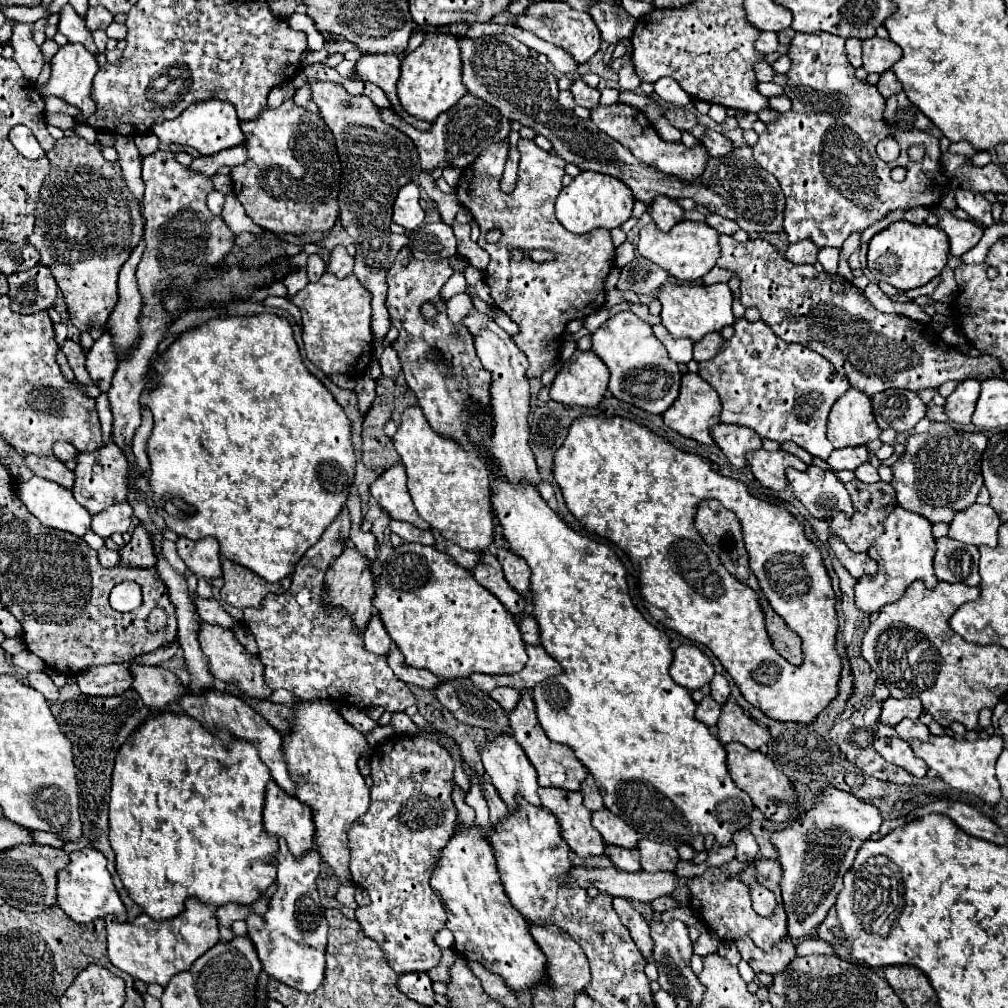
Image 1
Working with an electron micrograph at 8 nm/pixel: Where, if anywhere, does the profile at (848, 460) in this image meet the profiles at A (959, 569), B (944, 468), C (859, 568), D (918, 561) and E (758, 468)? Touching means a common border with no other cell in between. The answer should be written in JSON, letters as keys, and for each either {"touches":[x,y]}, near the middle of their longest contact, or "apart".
{"A":"apart","B":"apart","C":"apart","D":"apart","E":"apart"}

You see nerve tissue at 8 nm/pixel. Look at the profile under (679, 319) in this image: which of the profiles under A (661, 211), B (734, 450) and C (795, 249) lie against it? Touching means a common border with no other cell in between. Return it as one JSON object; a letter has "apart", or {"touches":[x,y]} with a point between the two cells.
{"A":"apart","B":"apart","C":"apart"}

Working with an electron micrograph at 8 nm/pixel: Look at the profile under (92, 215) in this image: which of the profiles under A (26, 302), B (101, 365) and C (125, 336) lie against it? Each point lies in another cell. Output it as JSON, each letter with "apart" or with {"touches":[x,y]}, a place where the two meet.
{"A":{"touches":[50,272]},"B":{"touches":[100,335]},"C":{"touches":[117,282]}}

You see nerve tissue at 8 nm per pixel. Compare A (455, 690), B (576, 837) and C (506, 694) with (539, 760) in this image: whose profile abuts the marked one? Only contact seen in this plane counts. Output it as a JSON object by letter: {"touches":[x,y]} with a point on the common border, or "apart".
{"A":{"touches":[509,723]},"B":{"touches":[560,788]},"C":{"touches":[517,701]}}

